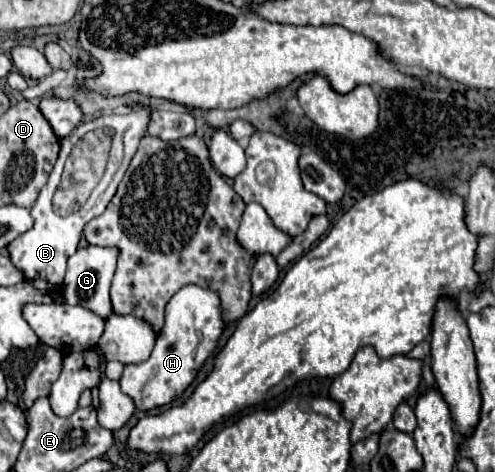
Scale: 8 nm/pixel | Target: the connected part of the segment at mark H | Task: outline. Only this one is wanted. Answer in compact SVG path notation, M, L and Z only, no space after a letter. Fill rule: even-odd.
M194 284L180 288L166 304L166 324L162 334L156 338L156 346L150 358L142 364L124 366L124 374L120 378L122 390L140 410L150 410L172 402L186 390L200 366L214 352L222 330L224 322L220 318L218 294Z

